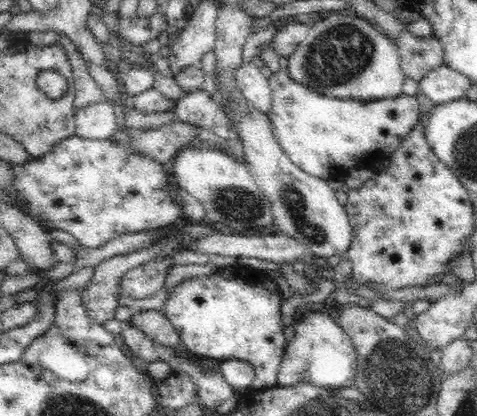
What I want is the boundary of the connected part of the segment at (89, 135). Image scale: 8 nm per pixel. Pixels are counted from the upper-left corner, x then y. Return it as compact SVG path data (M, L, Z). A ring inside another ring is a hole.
M107 98L97 100L75 114L75 134L86 139L108 140L117 131L113 103Z

